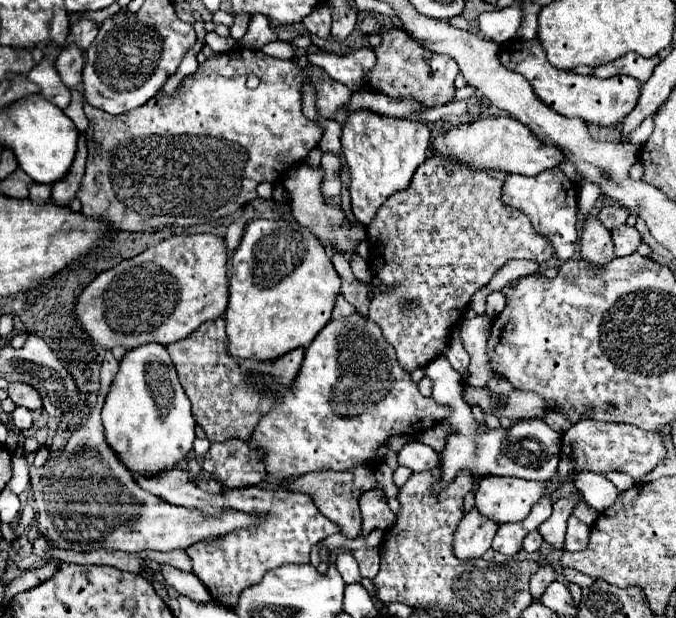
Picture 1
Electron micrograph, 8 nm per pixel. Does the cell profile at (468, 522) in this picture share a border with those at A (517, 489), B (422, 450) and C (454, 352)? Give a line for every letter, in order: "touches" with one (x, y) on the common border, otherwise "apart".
A: touches (486, 515)
B: apart
C: apart

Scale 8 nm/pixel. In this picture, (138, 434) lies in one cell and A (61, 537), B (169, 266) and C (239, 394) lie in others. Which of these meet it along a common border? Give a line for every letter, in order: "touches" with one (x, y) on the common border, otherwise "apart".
A: touches (103, 426)
B: touches (146, 343)
C: touches (181, 384)

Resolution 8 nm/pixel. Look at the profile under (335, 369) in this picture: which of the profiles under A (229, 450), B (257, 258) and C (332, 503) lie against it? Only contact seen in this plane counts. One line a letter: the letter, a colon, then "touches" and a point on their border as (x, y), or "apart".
A: touches (264, 454)
B: touches (318, 332)
C: touches (333, 469)

